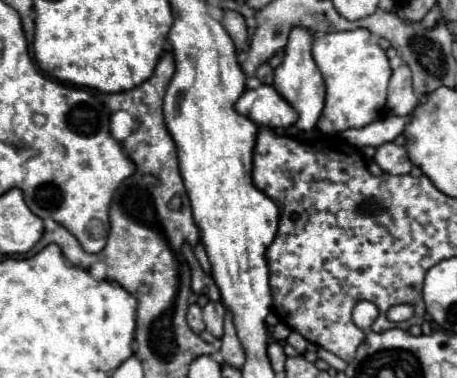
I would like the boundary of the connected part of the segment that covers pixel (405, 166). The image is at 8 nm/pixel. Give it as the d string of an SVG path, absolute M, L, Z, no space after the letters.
M386 142L386 144L378 146L374 160L388 174L408 174L412 168L412 162L408 158L406 148L398 146L394 142Z

